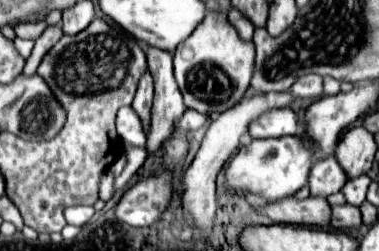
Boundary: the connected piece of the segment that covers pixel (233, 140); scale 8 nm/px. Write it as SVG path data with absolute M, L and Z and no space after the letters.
M284 91L284 93L266 93L266 95L256 95L256 97L244 97L238 105L234 105L232 109L224 111L222 115L218 115L202 145L200 145L200 151L196 153L192 165L188 167L186 175L184 175L184 183L186 183L186 191L184 191L184 213L186 217L190 219L190 223L194 227L200 227L202 231L210 231L212 227L212 219L214 219L214 213L216 213L216 177L218 173L222 171L222 167L226 165L226 161L236 153L236 149L240 147L242 143L242 137L248 135L248 125L260 117L262 113L266 111L272 111L272 109L282 109L282 107L290 107L294 101L294 97Z

